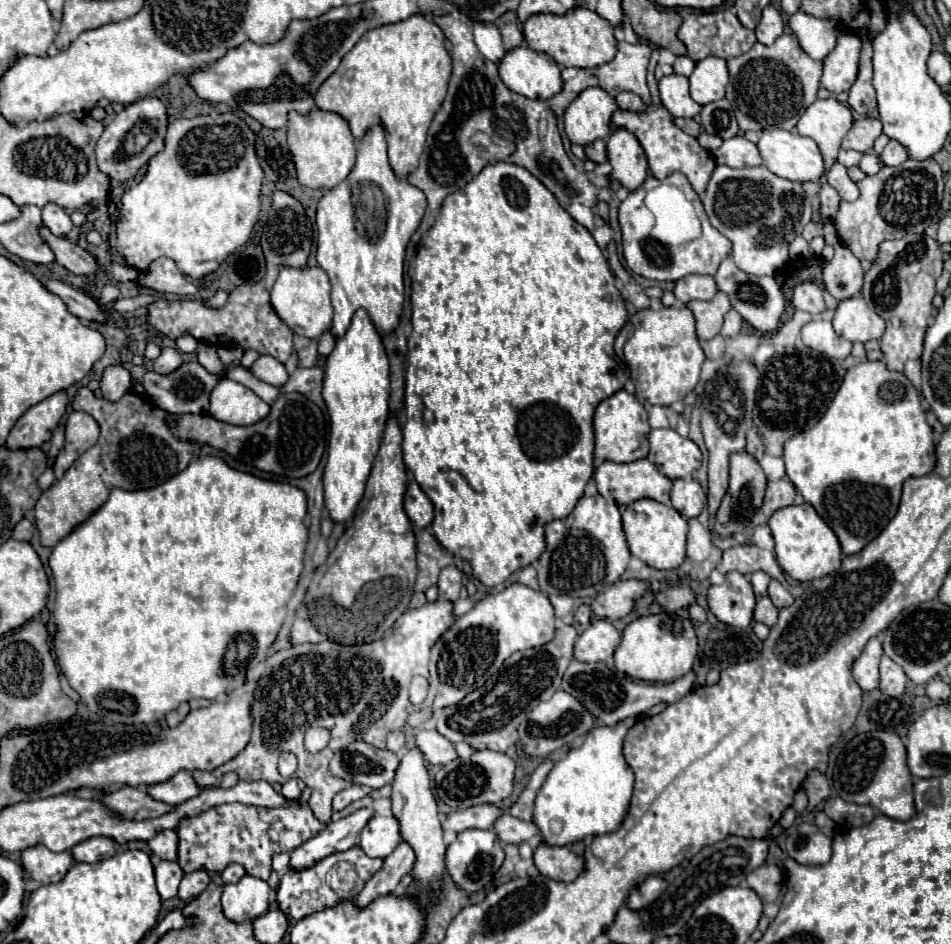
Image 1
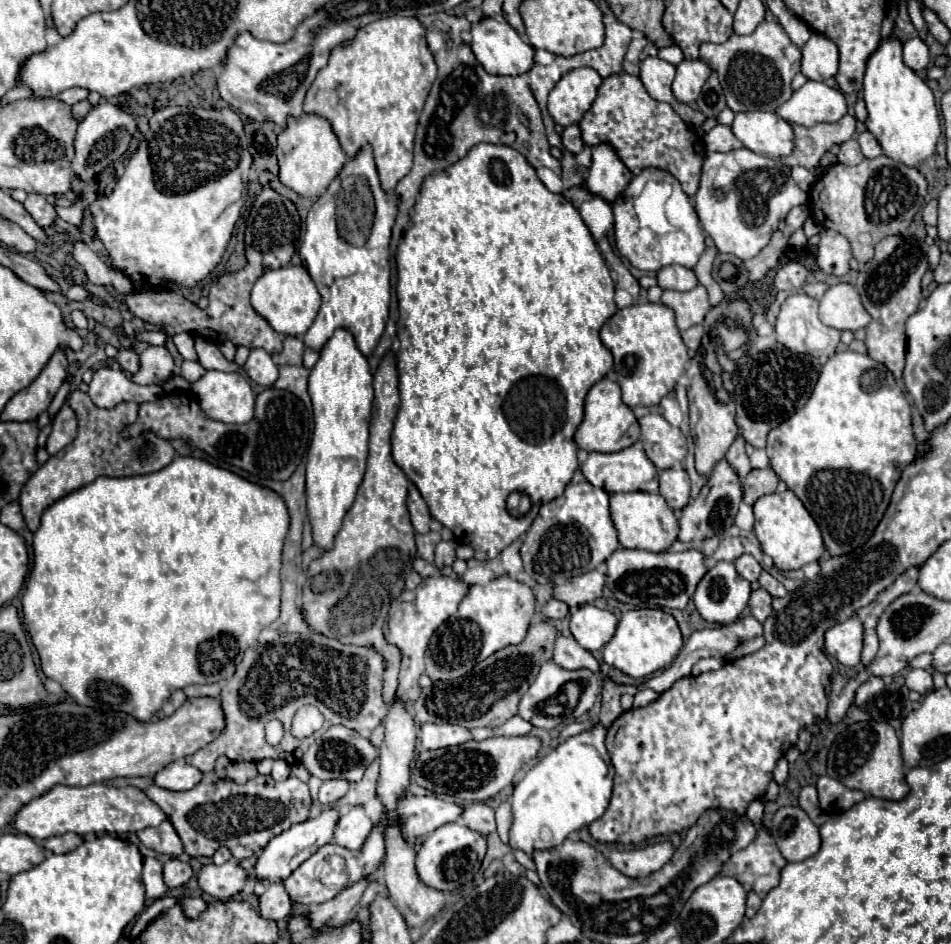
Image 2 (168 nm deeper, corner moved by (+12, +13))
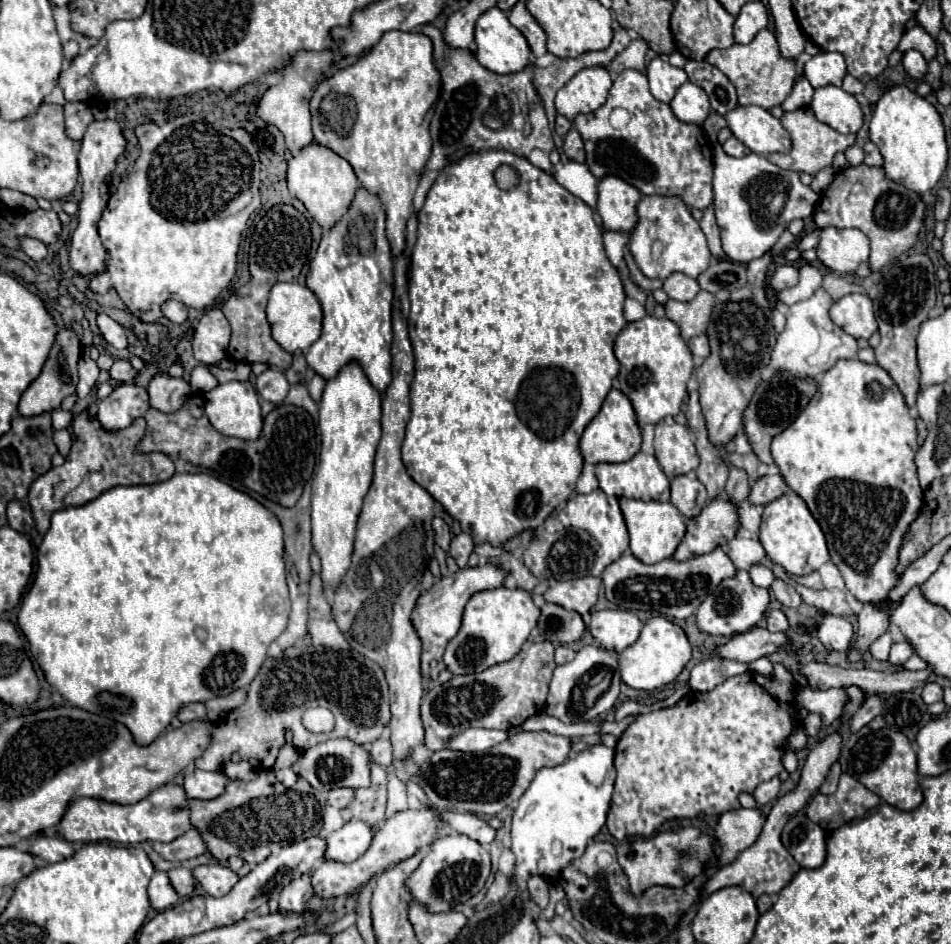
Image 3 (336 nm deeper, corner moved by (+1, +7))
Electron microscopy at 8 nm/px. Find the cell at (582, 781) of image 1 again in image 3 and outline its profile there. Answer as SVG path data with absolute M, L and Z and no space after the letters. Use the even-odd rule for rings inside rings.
M593 745L557 767L539 769L529 789L519 799L511 823L515 871L509 879L517 887L517 895L525 901L529 901L527 879L531 875L557 881L563 867L583 855L589 839L593 839L605 825L616 779L614 756L615 749Z

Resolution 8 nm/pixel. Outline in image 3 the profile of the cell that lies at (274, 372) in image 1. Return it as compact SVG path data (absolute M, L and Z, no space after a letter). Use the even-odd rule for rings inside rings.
M267 369L265 373L261 373L261 375L257 377L255 389L257 389L257 393L259 393L259 397L261 397L263 401L281 405L283 399L287 397L289 383L287 383L287 379L285 379L285 375L283 375L281 371Z

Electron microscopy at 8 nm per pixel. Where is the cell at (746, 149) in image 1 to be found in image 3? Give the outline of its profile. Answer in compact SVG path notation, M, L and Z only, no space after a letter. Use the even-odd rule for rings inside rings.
M729 137L729 139L723 143L723 151L725 151L727 155L731 155L731 157L743 157L743 155L747 153L747 147L745 147L741 141L737 141L735 137Z

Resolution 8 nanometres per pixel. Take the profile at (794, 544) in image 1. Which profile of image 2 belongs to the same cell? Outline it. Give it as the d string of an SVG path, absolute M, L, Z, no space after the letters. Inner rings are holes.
M788 489L784 493L764 495L754 503L754 517L756 517L756 537L762 545L762 551L772 557L774 565L782 571L800 569L806 563L818 561L824 555L824 541L820 537L820 529L812 515L804 509L802 501Z

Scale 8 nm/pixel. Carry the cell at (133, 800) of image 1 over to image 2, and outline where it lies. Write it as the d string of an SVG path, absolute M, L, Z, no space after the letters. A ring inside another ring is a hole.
M258 775L246 785L236 785L230 781L200 781L188 791L168 791L156 785L144 789L146 797L154 801L174 825L178 837L182 839L184 853L190 857L212 857L218 847L228 847L230 853L242 861L268 845L272 837L286 831L294 823L302 823L310 817L310 791L308 785L296 777L288 777L276 783L270 775ZM264 809L264 829L250 827L254 823L254 811Z

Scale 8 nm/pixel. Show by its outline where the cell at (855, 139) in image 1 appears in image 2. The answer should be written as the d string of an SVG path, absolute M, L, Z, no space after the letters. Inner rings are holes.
M844 115L836 123L818 123L810 129L794 125L796 133L796 149L790 157L784 157L782 163L788 167L806 167L814 171L814 167L820 163L820 157L824 151L828 151L834 143L844 143L852 139L856 131L856 119L852 115Z

